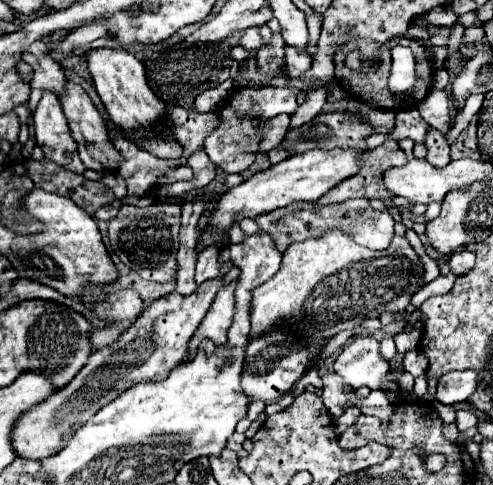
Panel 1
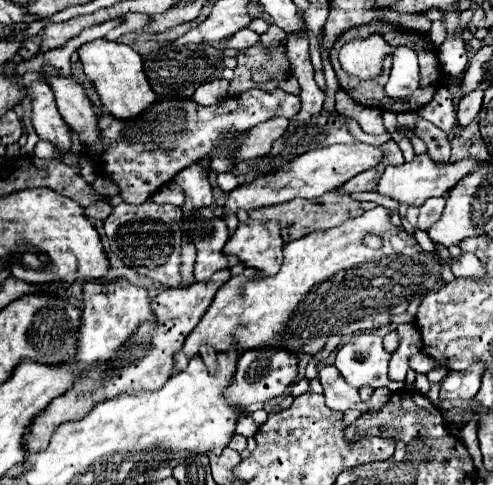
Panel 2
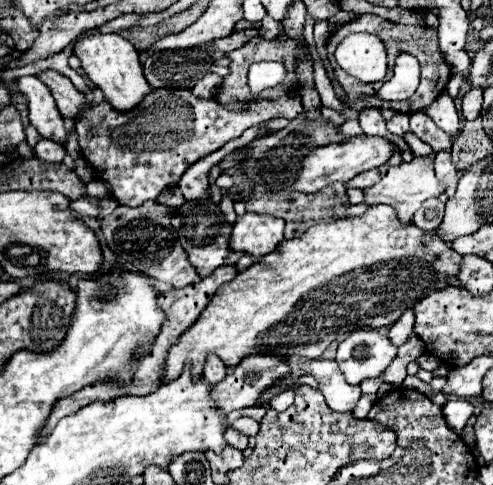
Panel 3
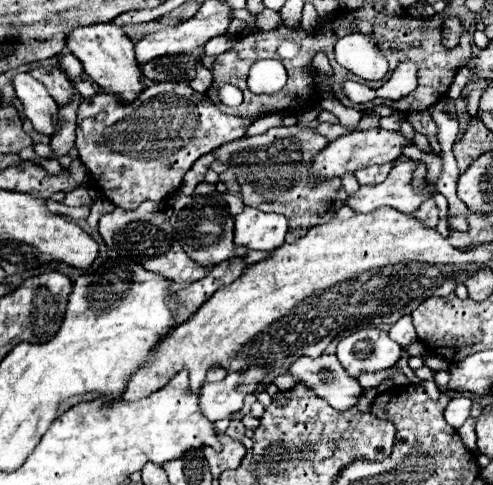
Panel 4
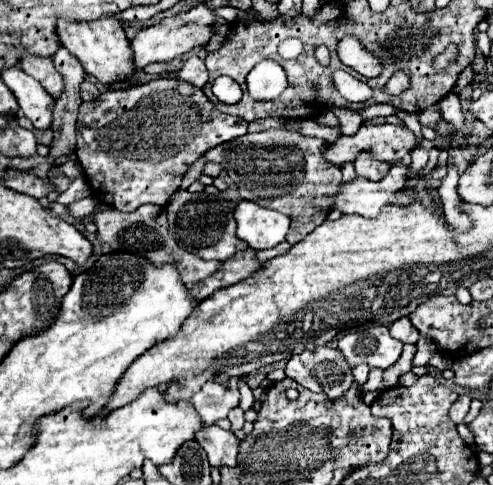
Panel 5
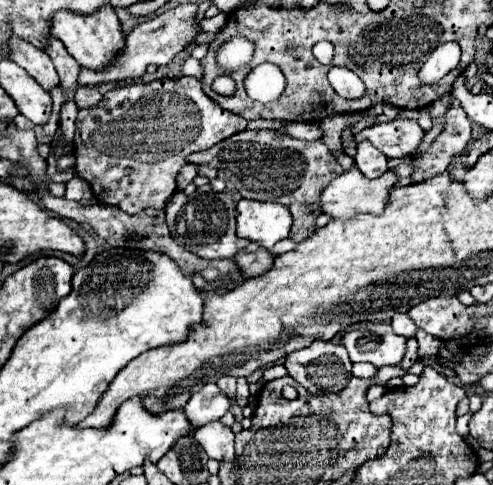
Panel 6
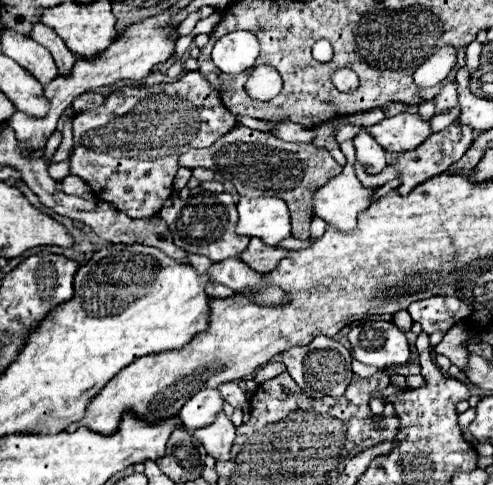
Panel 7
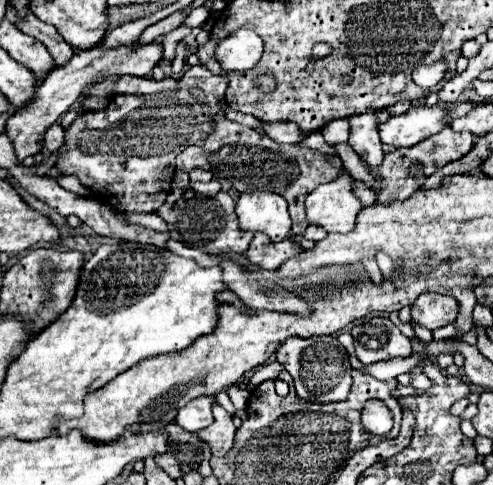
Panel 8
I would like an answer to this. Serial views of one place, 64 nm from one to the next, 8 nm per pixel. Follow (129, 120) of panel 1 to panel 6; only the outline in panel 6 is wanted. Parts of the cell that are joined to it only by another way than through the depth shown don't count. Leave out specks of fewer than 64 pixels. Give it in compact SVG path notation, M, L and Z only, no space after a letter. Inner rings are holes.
M108 4L98 8L94 14L76 14L72 10L58 10L50 20L50 34L62 40L62 44L78 60L78 64L86 68L104 68L104 64L108 64L108 56L112 56L112 52L116 52L116 48L124 44L124 34L120 30L118 16L114 8Z

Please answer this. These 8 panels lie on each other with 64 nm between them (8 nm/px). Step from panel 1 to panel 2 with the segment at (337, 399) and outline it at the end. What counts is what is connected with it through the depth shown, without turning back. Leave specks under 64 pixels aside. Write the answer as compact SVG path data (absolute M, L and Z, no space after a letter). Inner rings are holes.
M322 364L318 366L318 376L324 388L324 396L326 396L326 406L334 412L346 412L352 410L360 404L360 396L358 390L348 386L346 380L340 376L340 372L330 366L330 364Z

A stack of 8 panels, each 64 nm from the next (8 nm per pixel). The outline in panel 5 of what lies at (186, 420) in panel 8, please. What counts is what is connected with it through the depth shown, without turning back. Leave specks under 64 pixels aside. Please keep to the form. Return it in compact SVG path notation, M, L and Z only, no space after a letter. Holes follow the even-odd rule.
M234 378L228 386L206 382L202 390L192 396L192 406L204 424L214 424L220 418L226 418L228 410L238 406L238 400L238 378Z

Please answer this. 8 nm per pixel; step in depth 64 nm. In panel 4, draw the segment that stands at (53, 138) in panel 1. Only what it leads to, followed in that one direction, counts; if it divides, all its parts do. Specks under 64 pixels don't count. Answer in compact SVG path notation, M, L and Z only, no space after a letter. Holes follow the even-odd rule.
M16 74L12 78L12 86L14 86L16 96L20 98L20 102L24 106L24 114L32 122L34 130L50 136L52 128L56 128L58 104L46 92L44 84L40 84L30 74Z

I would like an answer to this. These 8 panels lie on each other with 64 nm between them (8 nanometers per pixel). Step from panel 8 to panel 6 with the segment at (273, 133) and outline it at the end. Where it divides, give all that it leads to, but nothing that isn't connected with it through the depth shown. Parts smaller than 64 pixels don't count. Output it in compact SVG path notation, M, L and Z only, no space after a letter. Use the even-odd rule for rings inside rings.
M286 124L284 132L296 140L306 140L306 142L314 142L322 136L316 124Z

